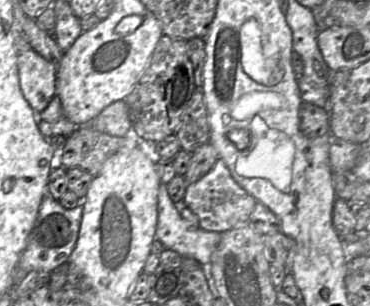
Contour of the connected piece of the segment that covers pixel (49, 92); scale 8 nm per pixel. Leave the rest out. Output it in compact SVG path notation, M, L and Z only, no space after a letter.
M30 47L18 52L17 69L20 88L24 98L35 112L41 112L56 94L57 67Z

